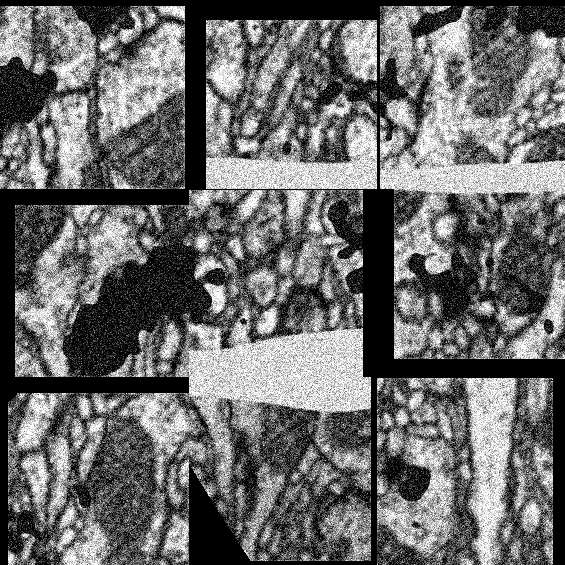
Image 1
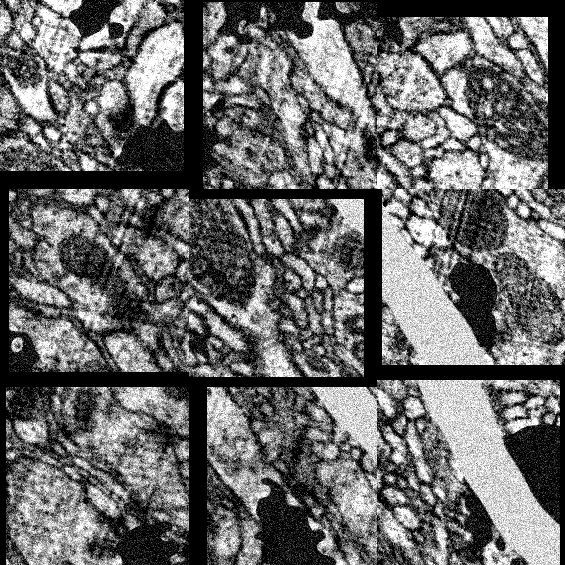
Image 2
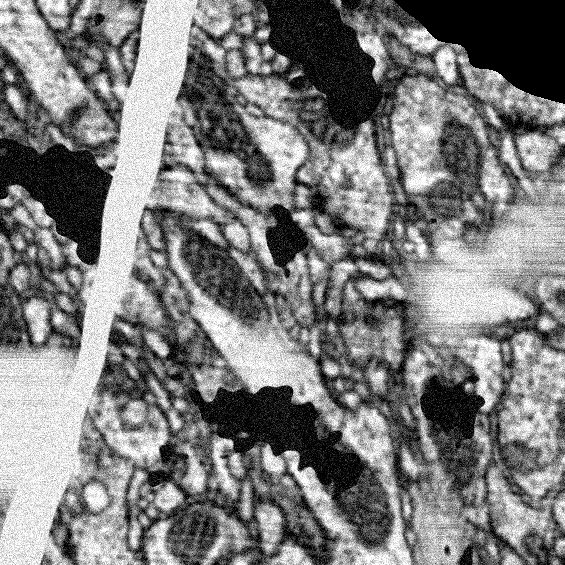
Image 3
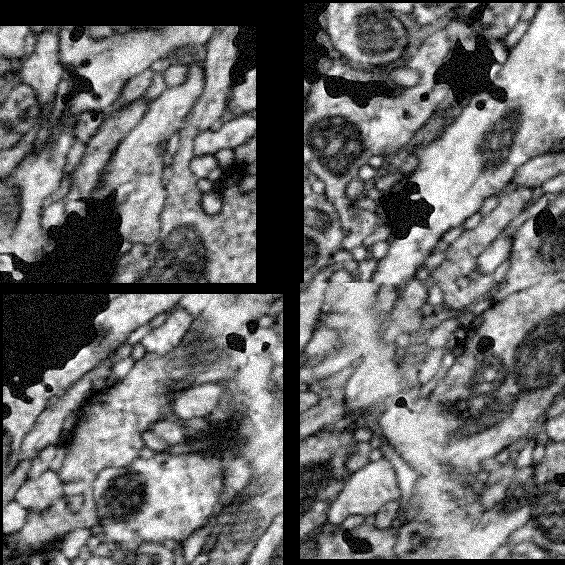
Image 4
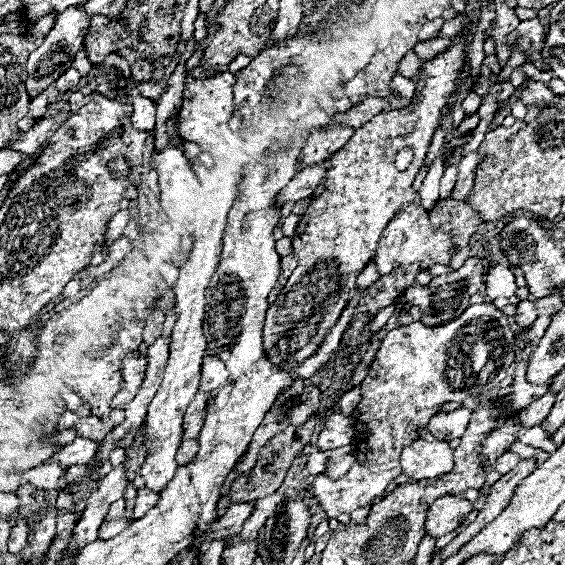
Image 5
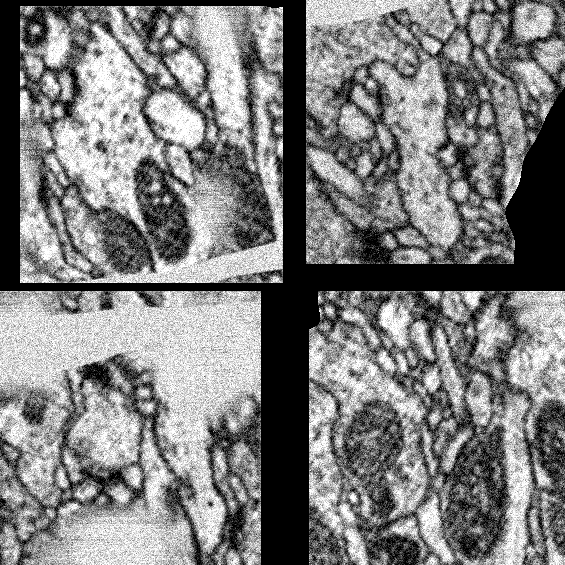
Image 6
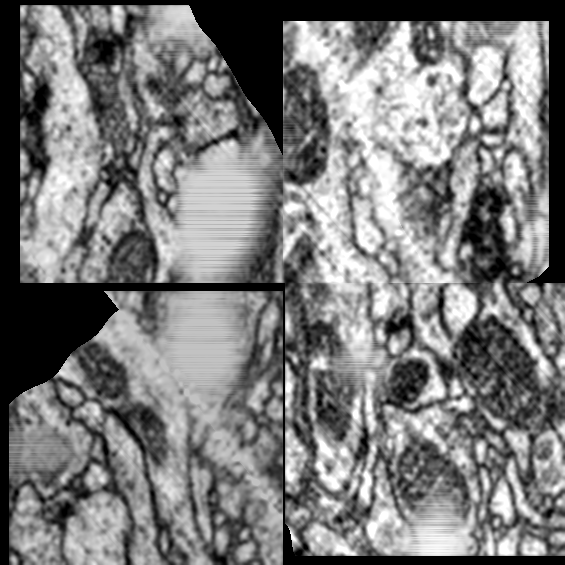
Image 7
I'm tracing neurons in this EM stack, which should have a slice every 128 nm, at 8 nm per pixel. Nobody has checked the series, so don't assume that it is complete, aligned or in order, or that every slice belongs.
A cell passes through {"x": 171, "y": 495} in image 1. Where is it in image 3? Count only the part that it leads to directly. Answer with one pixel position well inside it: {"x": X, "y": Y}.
{"x": 20, "y": 277}

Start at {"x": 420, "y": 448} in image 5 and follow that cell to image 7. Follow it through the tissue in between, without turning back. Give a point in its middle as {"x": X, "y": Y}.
{"x": 486, "y": 71}

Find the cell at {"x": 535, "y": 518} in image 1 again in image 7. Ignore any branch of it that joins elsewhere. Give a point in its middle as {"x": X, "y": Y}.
{"x": 547, "y": 472}

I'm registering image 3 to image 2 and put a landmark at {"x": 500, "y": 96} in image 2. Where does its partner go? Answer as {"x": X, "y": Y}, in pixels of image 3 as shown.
{"x": 193, "y": 95}

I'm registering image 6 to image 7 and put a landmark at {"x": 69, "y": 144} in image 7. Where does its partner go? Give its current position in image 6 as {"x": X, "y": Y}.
{"x": 414, "y": 100}

